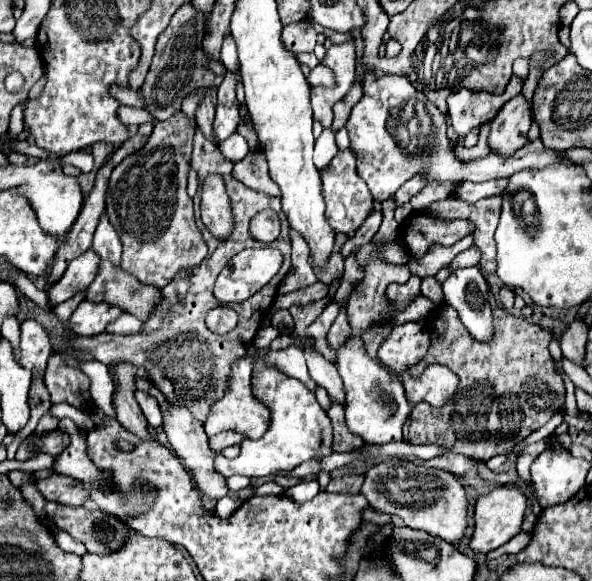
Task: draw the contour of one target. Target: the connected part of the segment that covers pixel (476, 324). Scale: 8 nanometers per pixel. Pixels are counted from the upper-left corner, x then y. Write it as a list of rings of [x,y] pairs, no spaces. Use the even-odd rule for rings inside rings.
[[[478,268],[456,270],[442,284],[444,302],[458,312],[460,322],[466,326],[474,340],[490,340],[494,336],[490,290]]]

